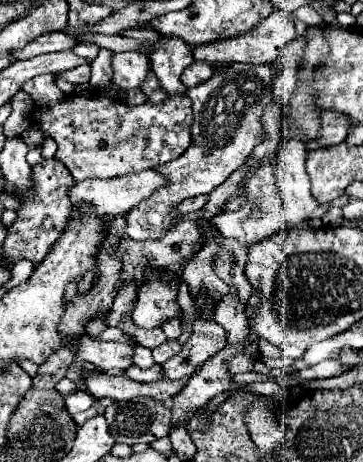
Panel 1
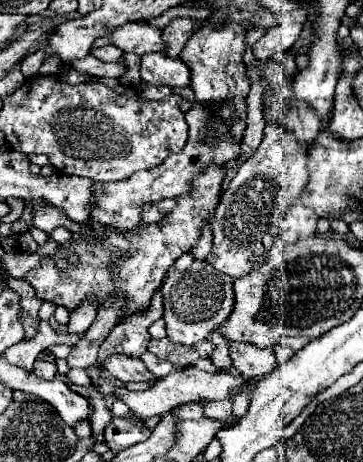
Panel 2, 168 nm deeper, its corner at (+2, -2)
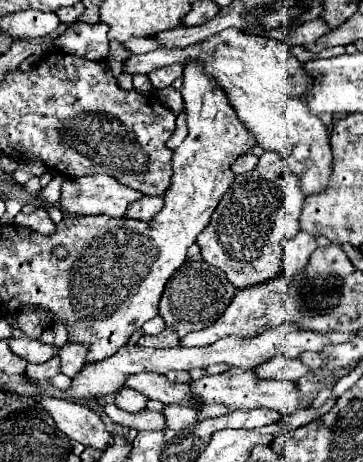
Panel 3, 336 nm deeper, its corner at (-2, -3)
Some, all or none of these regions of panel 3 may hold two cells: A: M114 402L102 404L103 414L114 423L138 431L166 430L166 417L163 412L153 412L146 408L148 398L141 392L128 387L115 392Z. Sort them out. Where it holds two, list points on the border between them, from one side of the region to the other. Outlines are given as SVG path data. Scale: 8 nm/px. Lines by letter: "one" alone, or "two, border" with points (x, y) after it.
A: two, border (113, 402), (125, 411), (131, 412), (145, 407)

